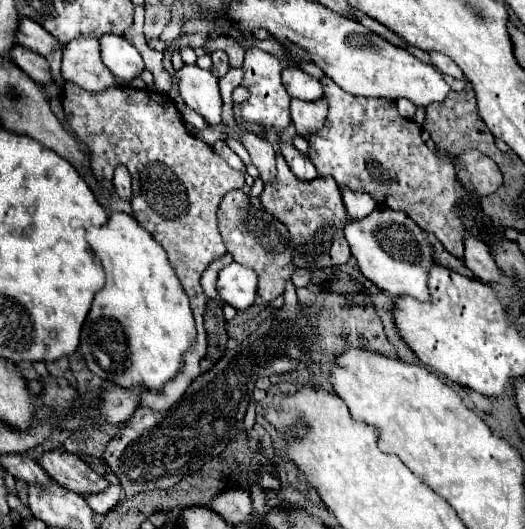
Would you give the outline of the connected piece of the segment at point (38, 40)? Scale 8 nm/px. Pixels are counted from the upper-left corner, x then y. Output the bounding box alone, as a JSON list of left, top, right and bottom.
[18,17,62,57]

